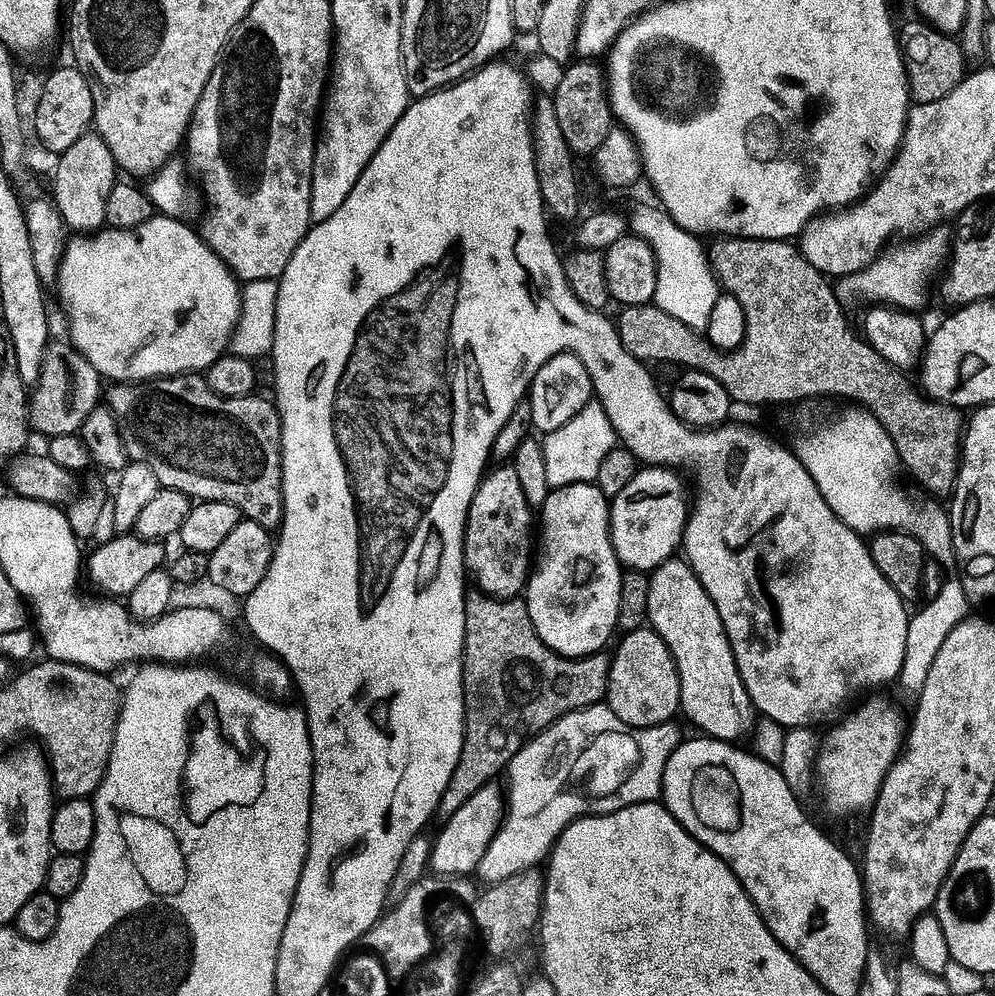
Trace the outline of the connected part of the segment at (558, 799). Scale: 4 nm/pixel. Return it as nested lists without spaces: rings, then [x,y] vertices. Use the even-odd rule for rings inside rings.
[[[607,703],[595,704],[586,710],[578,710],[574,714],[570,714],[566,718],[562,718],[558,722],[551,724],[546,731],[541,732],[538,736],[533,736],[523,750],[512,759],[512,763],[506,769],[506,777],[508,776],[508,788],[506,784],[506,815],[504,822],[500,826],[500,832],[492,840],[491,846],[486,850],[486,854],[482,858],[478,869],[478,876],[485,880],[488,886],[502,882],[506,878],[514,878],[520,872],[526,872],[535,869],[536,863],[547,861],[553,848],[560,841],[560,835],[563,834],[574,821],[580,819],[581,816],[608,816],[612,812],[617,812],[623,808],[629,808],[635,804],[654,804],[663,797],[664,794],[664,775],[666,774],[666,762],[670,762],[670,754],[674,754],[674,750],[682,743],[682,735],[676,729],[675,723],[664,724],[661,728],[631,728],[626,726],[626,722],[622,722],[622,718],[618,718],[618,714],[614,714],[614,710],[610,710]]]

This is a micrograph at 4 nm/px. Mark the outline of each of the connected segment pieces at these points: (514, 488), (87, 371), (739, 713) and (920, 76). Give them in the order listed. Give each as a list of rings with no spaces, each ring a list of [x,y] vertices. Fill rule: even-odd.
[[[496,466],[485,475],[476,492],[468,515],[468,529],[464,535],[464,566],[469,577],[476,579],[481,593],[499,600],[515,600],[527,589],[534,567],[534,538],[532,542],[534,509],[522,492],[518,474],[512,466]]]
[[[53,341],[44,356],[38,385],[29,401],[29,427],[50,440],[77,435],[87,418],[97,409],[104,396],[104,380],[89,360],[69,343]]]
[[[673,558],[668,560],[663,566],[657,568],[655,572],[651,573],[651,580],[649,582],[649,608],[647,623],[650,625],[653,632],[657,632],[662,638],[662,642],[666,642],[666,646],[670,650],[670,654],[674,658],[674,662],[678,666],[678,678],[680,679],[680,685],[682,686],[682,698],[680,699],[680,706],[683,715],[688,715],[688,720],[696,728],[701,728],[705,737],[713,740],[727,740],[729,742],[740,742],[740,739],[744,735],[751,733],[754,728],[754,709],[752,707],[752,699],[750,694],[746,690],[746,686],[742,682],[740,677],[740,671],[736,665],[736,659],[734,658],[734,650],[730,646],[730,638],[726,634],[726,626],[722,622],[722,618],[718,614],[718,606],[710,598],[710,594],[706,594],[706,590],[702,586],[702,582],[694,574],[694,570],[688,565],[687,559]]]
[[[920,20],[908,23],[904,28],[901,27],[901,35],[907,36],[902,42],[902,51],[904,54],[905,64],[907,66],[909,97],[920,105],[930,104],[931,102],[941,101],[942,98],[952,93],[964,81],[968,75],[966,62],[968,62],[963,47],[957,42],[955,37],[947,36],[942,32],[931,29],[931,27]]]

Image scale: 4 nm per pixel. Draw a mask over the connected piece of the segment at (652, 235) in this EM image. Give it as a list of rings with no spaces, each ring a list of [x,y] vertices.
[[[663,207],[636,208],[630,213],[630,228],[641,236],[654,250],[658,261],[658,290],[655,305],[670,318],[678,318],[687,328],[707,329],[714,302],[722,294],[722,285],[710,263],[709,253],[701,241],[685,228],[680,228],[672,220],[672,215]]]

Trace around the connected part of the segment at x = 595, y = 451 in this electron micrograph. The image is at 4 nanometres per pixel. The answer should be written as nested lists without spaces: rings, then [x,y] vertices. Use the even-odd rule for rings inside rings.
[[[593,402],[581,410],[562,430],[547,433],[542,440],[549,486],[553,490],[576,483],[591,484],[598,478],[598,470],[602,470],[602,462],[606,454],[618,447],[618,437],[612,428],[610,418],[603,404]]]

